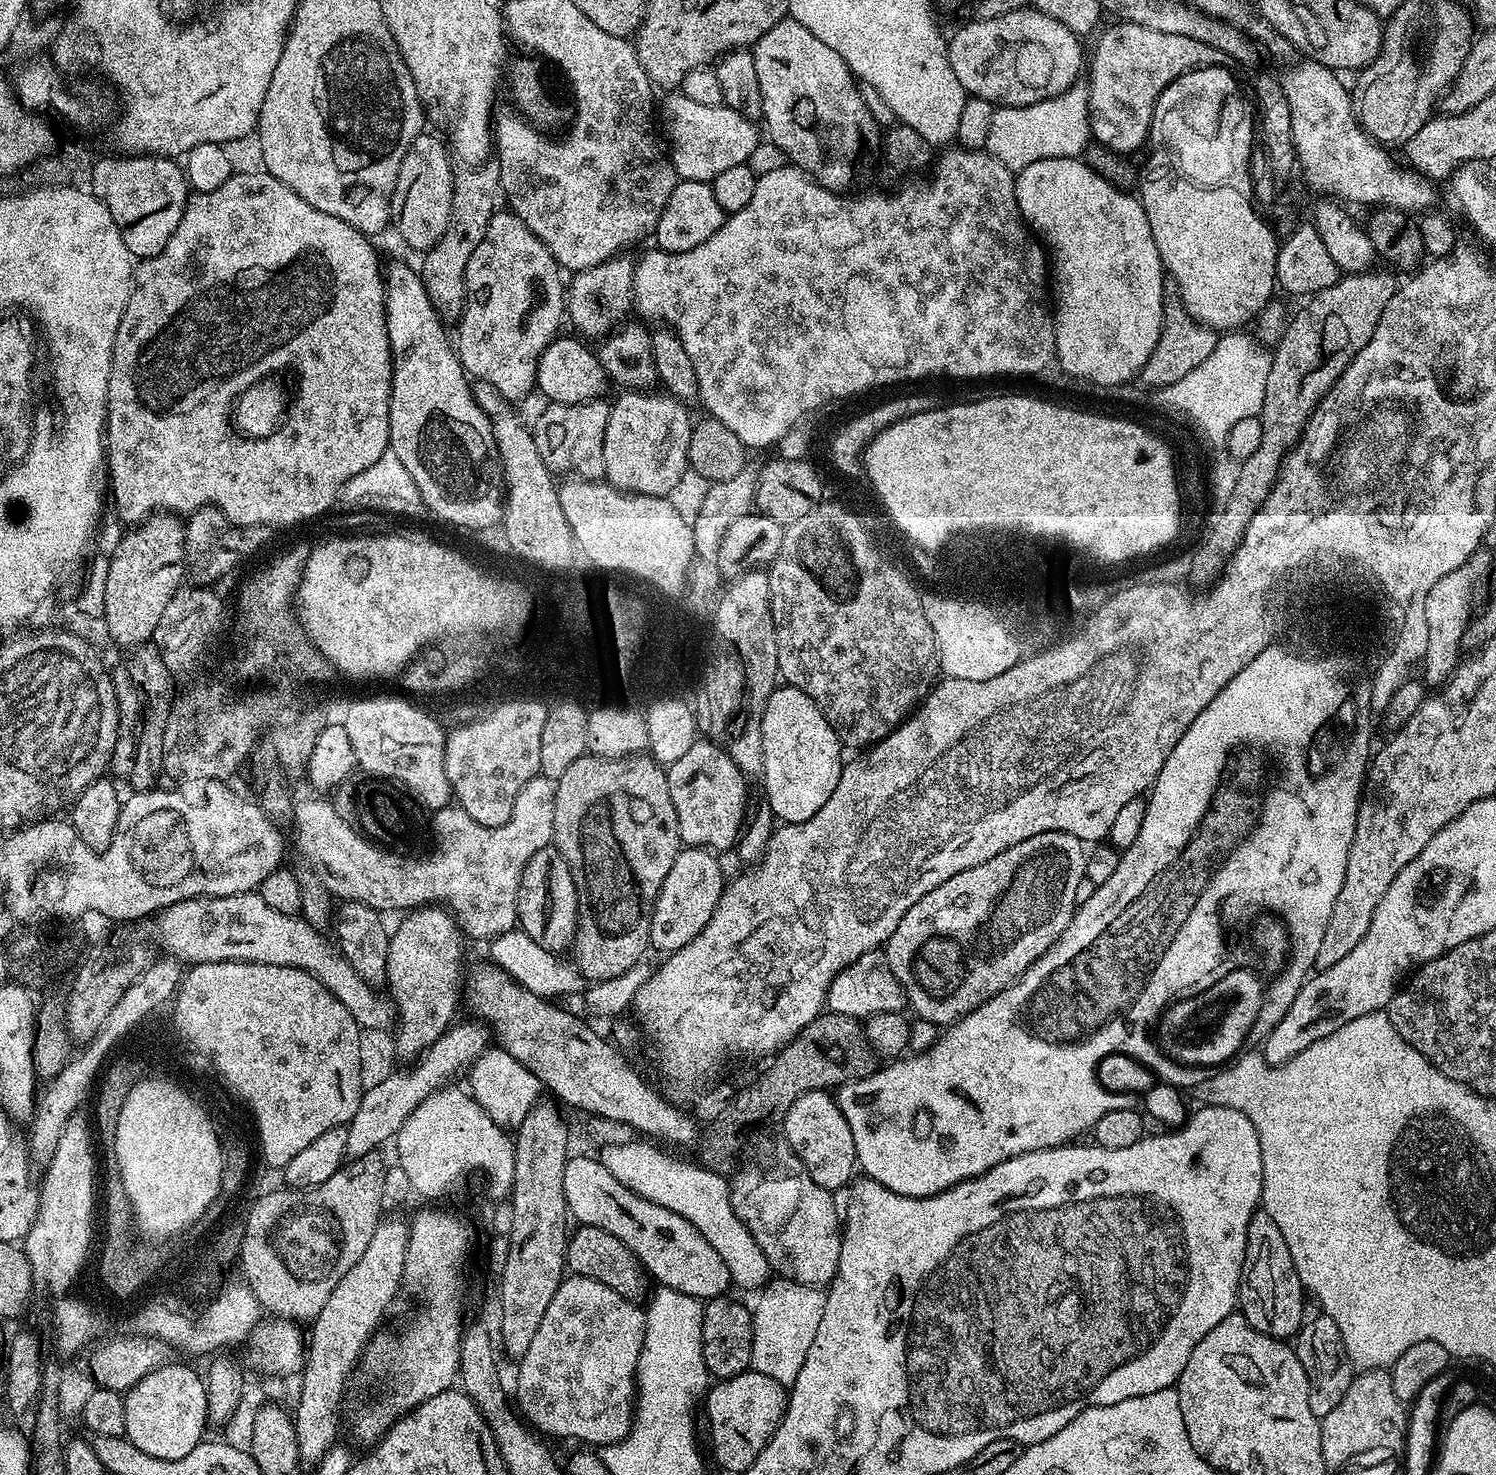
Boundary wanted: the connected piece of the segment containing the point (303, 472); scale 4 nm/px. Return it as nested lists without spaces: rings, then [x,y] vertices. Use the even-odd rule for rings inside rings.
[[[263,170],[237,171],[229,180],[222,182],[218,190],[189,195],[182,222],[178,222],[178,230],[170,234],[170,242],[166,242],[156,256],[141,259],[135,265],[132,293],[114,338],[108,383],[106,472],[108,468],[108,476],[112,479],[112,500],[125,525],[135,525],[155,510],[187,514],[203,504],[214,504],[224,511],[225,521],[229,525],[262,523],[281,530],[322,515],[331,504],[335,505],[339,501],[342,486],[350,482],[354,474],[361,474],[366,466],[374,466],[374,462],[378,462],[378,458],[389,451],[392,351],[384,309],[386,280],[372,243],[364,233],[350,226],[350,222],[342,222],[342,218],[334,218],[334,214],[322,214],[322,210],[314,210],[314,206],[298,198],[290,186],[278,182],[278,178]],[[288,367],[296,368],[300,385],[296,388],[296,401],[293,399],[287,409],[286,419],[269,437],[256,438],[241,434],[233,421],[234,405],[240,395],[251,384],[279,373],[279,368]]]

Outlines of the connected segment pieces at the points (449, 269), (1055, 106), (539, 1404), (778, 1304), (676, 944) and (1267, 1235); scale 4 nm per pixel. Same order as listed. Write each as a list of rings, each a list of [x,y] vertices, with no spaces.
[[[489,158],[482,164],[469,166],[463,162],[457,163],[452,170],[452,197],[450,198],[450,222],[446,222],[446,231],[442,233],[442,238],[423,253],[424,268],[422,275],[426,294],[434,306],[434,310],[439,314],[441,320],[445,322],[459,321],[460,315],[464,312],[464,275],[466,274],[466,262],[470,262],[470,254],[474,254],[474,246],[482,242],[486,234],[486,226],[490,222],[493,212],[497,211],[496,196],[501,195],[500,191],[500,163],[494,158]]]
[[[1073,86],[1054,98],[1034,102],[1030,106],[997,107],[990,118],[986,151],[1015,174],[1030,166],[1030,162],[1042,162],[1042,158],[1083,157],[1091,135],[1092,127],[1088,125],[1088,89]]]
[[[569,1275],[561,1281],[542,1315],[530,1348],[518,1361],[520,1373],[516,1376],[514,1400],[523,1419],[537,1433],[585,1440],[588,1446],[613,1444],[626,1438],[632,1429],[634,1381],[644,1341],[644,1312],[636,1308],[639,1307],[633,1301],[614,1294],[610,1286],[602,1286],[594,1278]]]
[[[783,1278],[773,1279],[759,1289],[756,1308],[752,1314],[752,1368],[766,1374],[766,1378],[774,1378],[774,1382],[791,1386],[802,1370],[802,1362],[806,1362],[806,1354],[810,1354],[810,1346],[814,1346],[814,1338],[818,1334],[818,1322],[822,1322],[822,1314],[826,1310],[826,1292],[823,1287],[814,1284],[799,1284]]]
[[[685,847],[674,858],[674,866],[670,866],[670,874],[666,874],[666,882],[662,882],[662,890],[656,899],[656,905],[650,918],[649,945],[653,949],[671,954],[682,950],[710,922],[714,910],[724,893],[726,876],[720,873],[720,864],[711,851]]]
[[[1258,1208],[1247,1223],[1246,1258],[1238,1293],[1239,1311],[1254,1330],[1275,1340],[1287,1341],[1295,1337],[1306,1319],[1304,1296],[1306,1289],[1298,1278],[1298,1270],[1294,1270],[1294,1258],[1290,1258],[1290,1246],[1286,1246],[1282,1230],[1278,1230],[1268,1211]]]

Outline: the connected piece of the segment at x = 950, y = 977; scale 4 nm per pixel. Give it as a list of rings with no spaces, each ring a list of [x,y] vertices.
[[[1065,832],[1034,834],[1034,838],[1026,838],[1022,842],[1018,842],[1018,846],[1010,846],[1006,850],[1002,850],[1002,854],[994,854],[994,858],[990,858],[986,862],[982,862],[978,866],[970,866],[970,870],[962,870],[958,874],[954,874],[954,878],[946,878],[946,882],[942,882],[942,886],[930,890],[930,894],[926,894],[914,906],[910,906],[910,910],[906,910],[902,922],[898,922],[894,934],[888,939],[886,955],[890,970],[894,970],[894,978],[898,978],[898,982],[902,982],[904,993],[908,995],[908,1004],[916,1011],[915,1015],[919,1019],[941,1026],[955,1024],[957,1020],[961,1020],[966,1014],[970,1014],[975,1008],[982,1006],[987,1000],[1009,988],[1015,980],[1020,979],[1023,972],[1039,956],[1046,954],[1046,950],[1050,950],[1050,946],[1056,944],[1057,938],[1066,930],[1066,926],[1070,926],[1072,916],[1078,907],[1074,894],[1077,891],[1078,882],[1085,876],[1086,851],[1084,852],[1084,848],[1085,845],[1081,840]]]

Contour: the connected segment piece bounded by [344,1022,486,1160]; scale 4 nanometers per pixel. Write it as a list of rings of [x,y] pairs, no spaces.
[[[453,1023],[429,1048],[425,1049],[418,1063],[408,1068],[409,1072],[392,1071],[388,1078],[373,1088],[363,1089],[358,1114],[354,1114],[352,1121],[346,1125],[348,1133],[345,1157],[357,1160],[366,1154],[383,1149],[382,1146],[387,1140],[389,1143],[399,1134],[400,1127],[420,1102],[436,1090],[445,1087],[451,1081],[448,1080],[451,1076],[458,1075],[463,1068],[465,1071],[486,1051],[485,1029],[479,1023],[476,1024]]]

